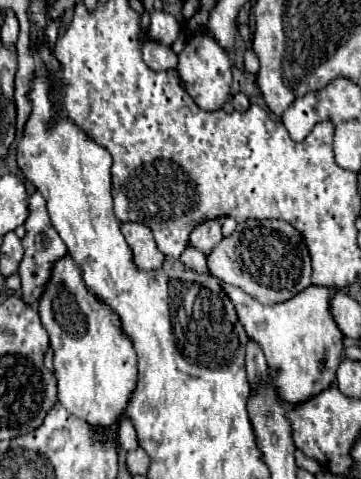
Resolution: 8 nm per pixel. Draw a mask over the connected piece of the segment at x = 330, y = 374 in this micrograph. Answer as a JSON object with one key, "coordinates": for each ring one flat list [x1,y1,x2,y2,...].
{"coordinates":[[222,283,222,289,234,303,238,319,244,325,246,333,260,343,268,367,272,369,274,385,284,401,306,401,306,397,318,395,334,383,344,349,344,335,330,313,330,301,336,289,310,285,296,297,276,305,262,305,246,295,242,289,228,283]]}

